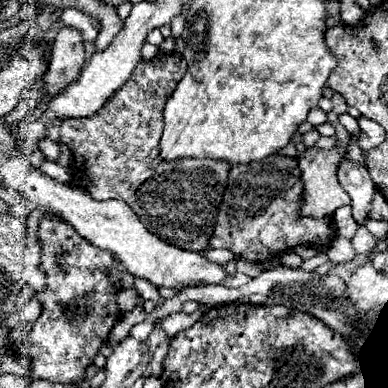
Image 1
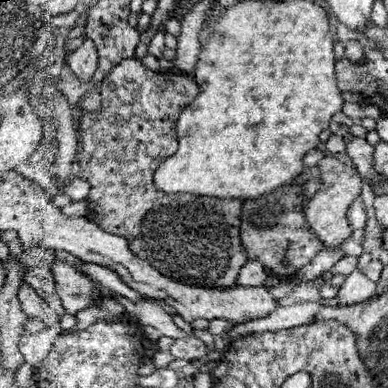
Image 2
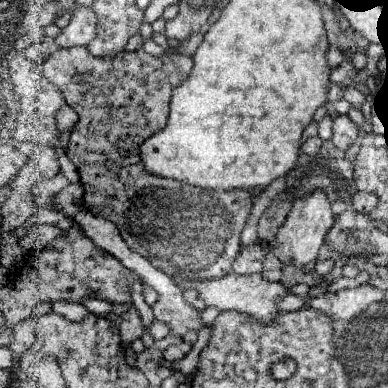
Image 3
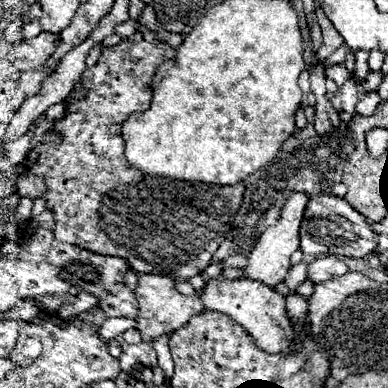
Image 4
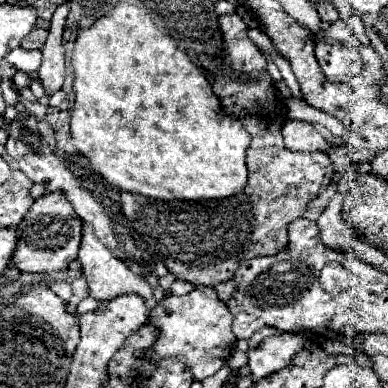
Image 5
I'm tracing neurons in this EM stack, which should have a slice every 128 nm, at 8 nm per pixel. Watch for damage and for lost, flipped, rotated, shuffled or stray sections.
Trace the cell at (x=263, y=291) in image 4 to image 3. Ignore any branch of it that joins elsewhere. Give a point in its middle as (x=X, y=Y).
(x=252, y=294)

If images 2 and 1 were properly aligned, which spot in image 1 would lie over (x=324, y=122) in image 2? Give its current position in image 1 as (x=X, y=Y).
(x=302, y=107)

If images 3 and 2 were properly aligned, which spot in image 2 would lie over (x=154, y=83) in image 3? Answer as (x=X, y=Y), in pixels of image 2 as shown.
(x=159, y=98)

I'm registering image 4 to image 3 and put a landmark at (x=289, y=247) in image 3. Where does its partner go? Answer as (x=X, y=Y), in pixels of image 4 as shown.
(x=275, y=238)

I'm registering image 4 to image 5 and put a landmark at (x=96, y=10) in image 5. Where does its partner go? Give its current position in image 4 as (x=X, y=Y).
(x=272, y=5)

